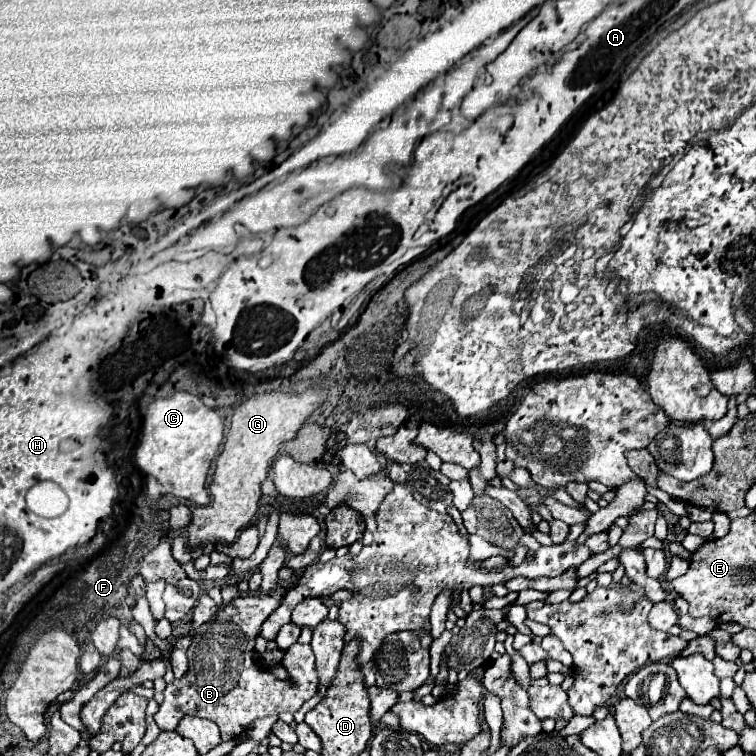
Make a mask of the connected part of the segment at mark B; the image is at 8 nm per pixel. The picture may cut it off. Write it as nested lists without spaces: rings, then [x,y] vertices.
[[[281,587],[269,595],[239,595],[229,605],[223,605],[215,619],[195,631],[189,645],[189,671],[165,687],[165,701],[153,715],[155,723],[163,731],[173,731],[175,723],[179,723],[179,719],[185,715],[197,715],[217,723],[221,729],[221,739],[235,739],[249,729],[255,719],[279,715],[283,711],[295,713],[317,693],[317,673],[311,645],[295,643],[283,655],[281,665],[289,675],[283,681],[277,681],[267,669],[259,669],[251,659],[255,637],[259,635],[263,619],[267,619],[281,601]]]

